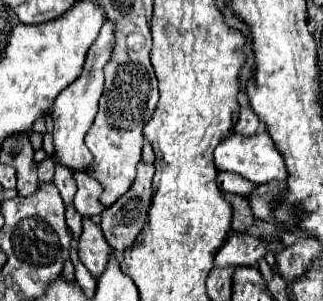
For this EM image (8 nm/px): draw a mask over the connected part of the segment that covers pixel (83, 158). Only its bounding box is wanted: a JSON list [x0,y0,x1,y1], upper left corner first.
[52,21,114,173]

